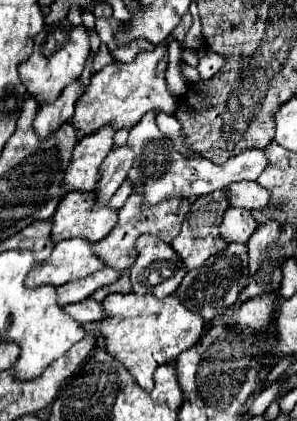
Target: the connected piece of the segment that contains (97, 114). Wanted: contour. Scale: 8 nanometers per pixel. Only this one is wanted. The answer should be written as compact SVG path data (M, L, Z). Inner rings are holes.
M168 41L156 45L154 51L140 51L132 63L114 63L92 75L90 85L76 101L72 125L78 127L82 135L88 135L98 127L106 127L106 123L114 123L114 129L134 127L144 113L156 109L172 115L172 111L176 111L176 97L170 95L164 75L156 73L156 65L164 55L168 55Z

